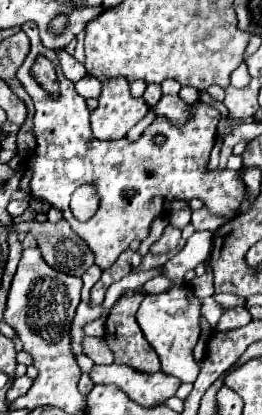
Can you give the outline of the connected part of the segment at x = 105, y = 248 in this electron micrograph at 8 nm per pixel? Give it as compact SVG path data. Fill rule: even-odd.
M24 23L22 31L30 39L30 53L26 55L16 77L24 85L26 93L32 97L36 115L34 115L34 135L36 151L28 159L28 167L34 169L30 181L30 193L50 205L62 209L64 219L70 223L74 233L78 233L94 253L94 263L100 269L108 269L118 255L128 249L130 241L144 241L150 231L150 223L156 215L164 213L164 199L194 199L198 197L204 205L216 215L236 215L246 187L236 171L210 171L206 173L210 151L216 143L216 123L220 111L212 105L198 103L196 115L188 127L168 127L168 123L152 123L136 143L128 139L100 143L90 131L90 113L86 99L74 91L74 83L62 75L58 55L52 49L46 49L40 39L34 23ZM38 55L48 57L58 75L60 97L54 101L30 75L30 67ZM162 135L164 143L154 143L154 137ZM90 183L96 187L100 205L94 217L80 223L70 211L70 195L76 187Z

